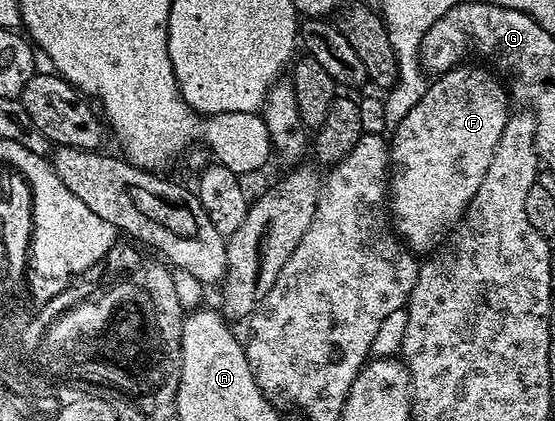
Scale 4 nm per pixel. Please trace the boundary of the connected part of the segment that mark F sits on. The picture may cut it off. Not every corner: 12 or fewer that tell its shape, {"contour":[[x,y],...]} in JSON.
{"contour":[[460,64],[390,135],[389,218],[416,256],[453,233],[509,90]]}

